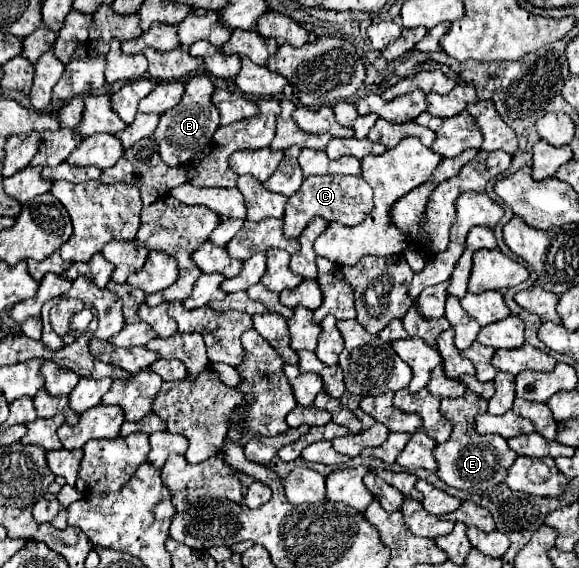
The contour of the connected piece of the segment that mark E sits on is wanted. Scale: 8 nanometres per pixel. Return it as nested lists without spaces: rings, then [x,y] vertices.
[[[466,391],[462,397],[456,399],[442,399],[440,411],[442,415],[452,421],[452,435],[446,443],[434,447],[434,459],[438,463],[438,477],[456,489],[492,489],[502,483],[508,475],[510,465],[516,461],[516,453],[508,447],[502,435],[478,435],[474,431],[474,419],[487,411],[488,401]]]

